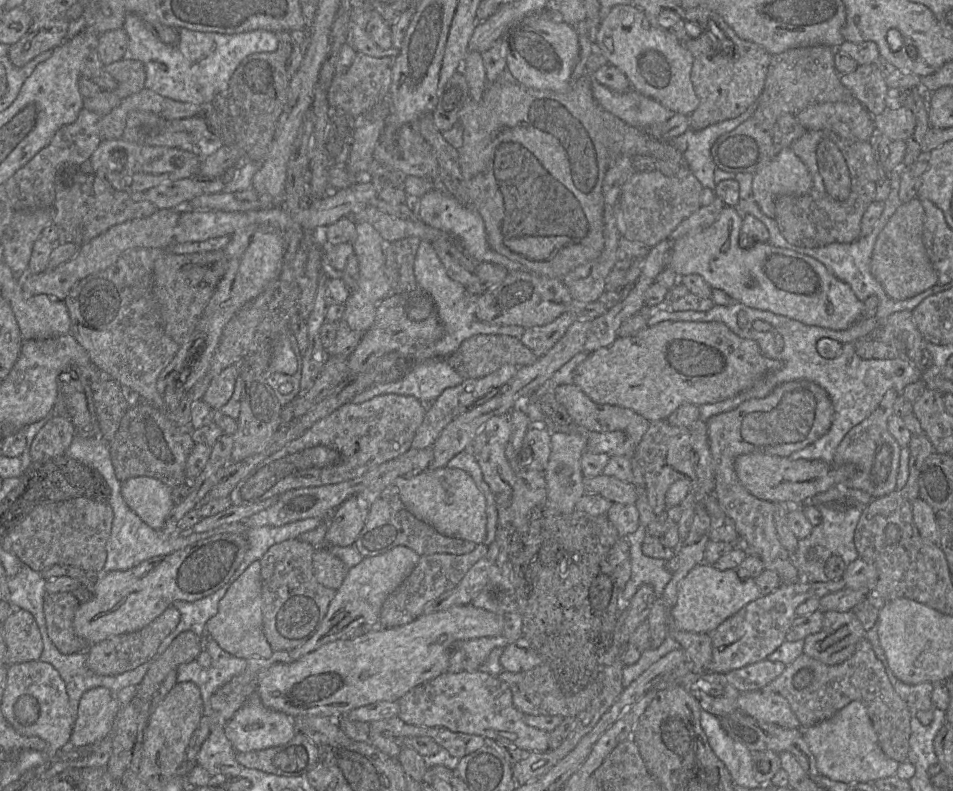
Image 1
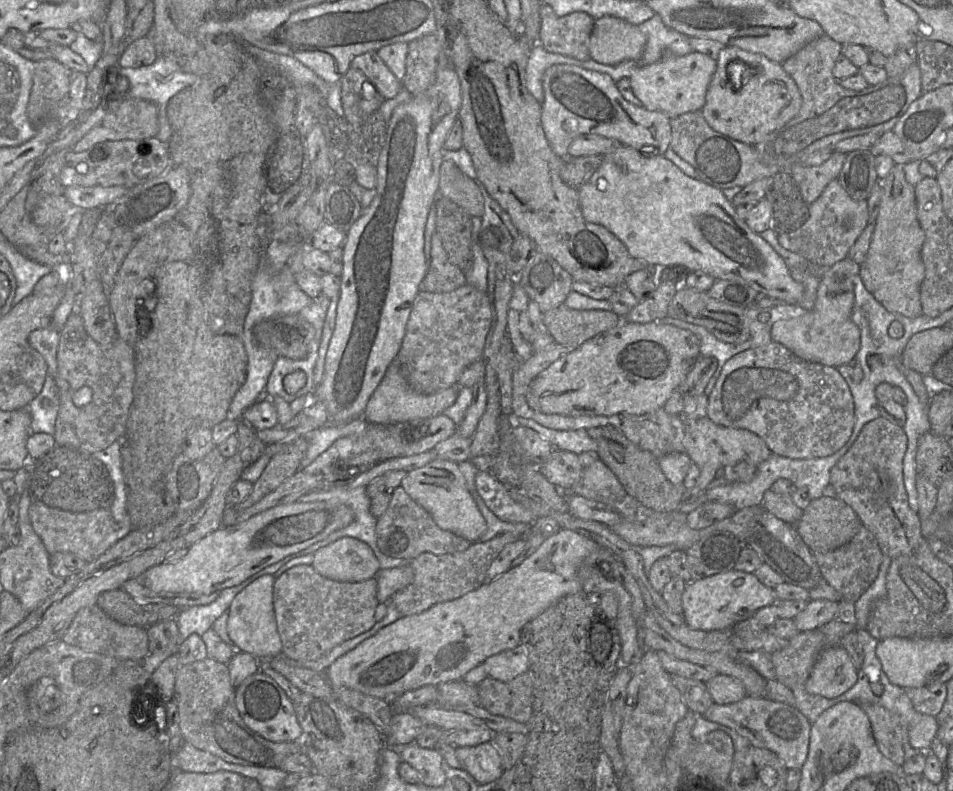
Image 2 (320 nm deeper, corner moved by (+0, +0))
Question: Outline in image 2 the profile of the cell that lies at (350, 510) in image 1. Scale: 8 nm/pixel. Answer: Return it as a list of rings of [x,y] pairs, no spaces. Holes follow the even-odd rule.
[[[403,470],[389,471],[375,477],[366,486],[366,493],[370,498],[370,511],[376,518],[386,510],[392,491],[400,486],[401,480],[407,472]]]

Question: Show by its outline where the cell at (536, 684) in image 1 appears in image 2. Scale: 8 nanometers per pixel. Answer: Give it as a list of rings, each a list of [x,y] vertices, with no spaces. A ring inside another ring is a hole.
[[[527,672],[511,681],[502,682],[486,677],[477,685],[480,706],[491,714],[527,723],[533,712],[533,680]]]

